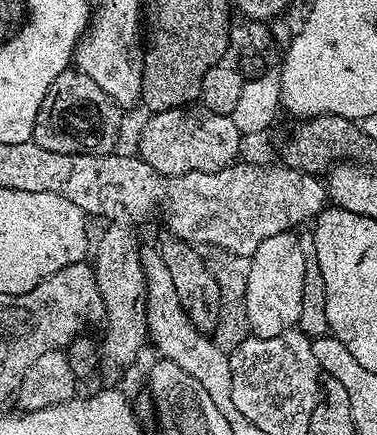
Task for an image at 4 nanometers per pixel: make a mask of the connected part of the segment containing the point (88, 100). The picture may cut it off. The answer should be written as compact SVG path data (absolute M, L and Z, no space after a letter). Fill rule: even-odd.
M70 67L55 75L55 83L51 83L35 115L32 141L47 151L60 153L112 153L118 148L117 136L121 133L121 113L122 110L103 92L99 83L87 79L87 75L77 68Z

